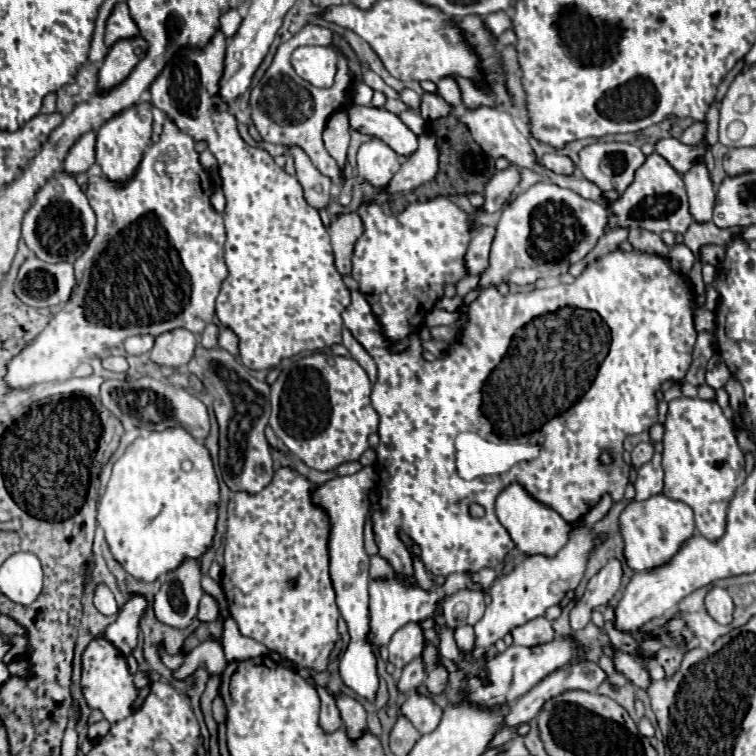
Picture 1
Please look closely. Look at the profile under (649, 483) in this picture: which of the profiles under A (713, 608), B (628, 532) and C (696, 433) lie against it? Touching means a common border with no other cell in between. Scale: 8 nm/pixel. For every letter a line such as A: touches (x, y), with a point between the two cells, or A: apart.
A: apart
B: touches (648, 497)
C: touches (663, 472)

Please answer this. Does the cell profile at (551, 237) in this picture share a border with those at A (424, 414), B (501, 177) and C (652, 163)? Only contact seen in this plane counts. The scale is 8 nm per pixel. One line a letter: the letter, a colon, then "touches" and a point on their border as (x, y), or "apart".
A: touches (489, 285)
B: touches (507, 202)
C: touches (607, 217)

